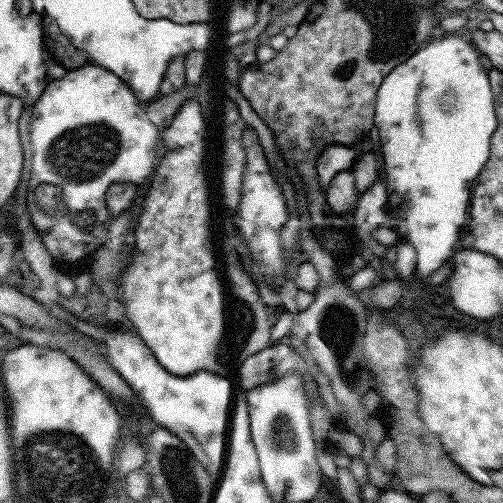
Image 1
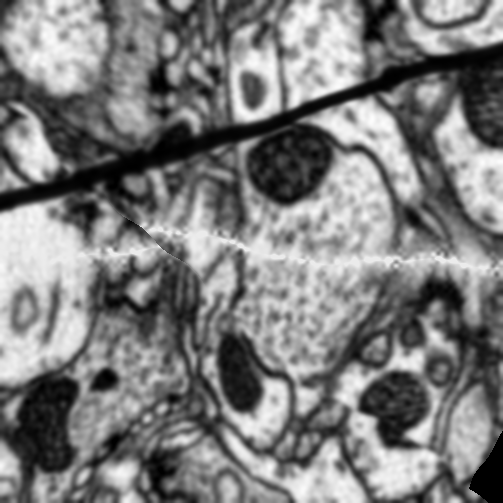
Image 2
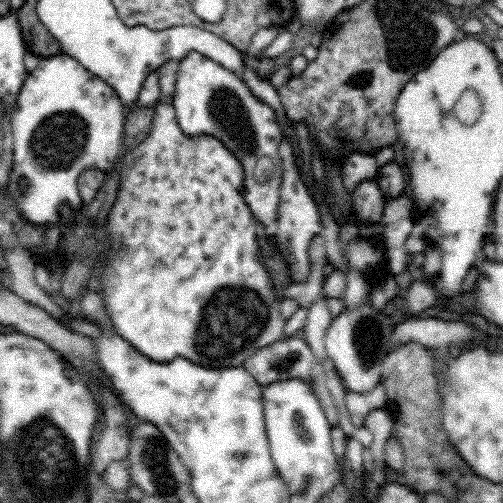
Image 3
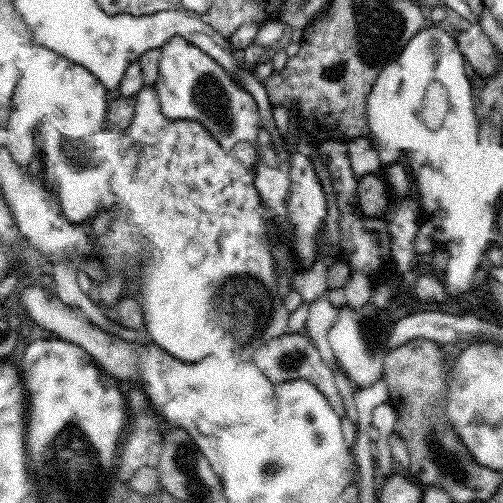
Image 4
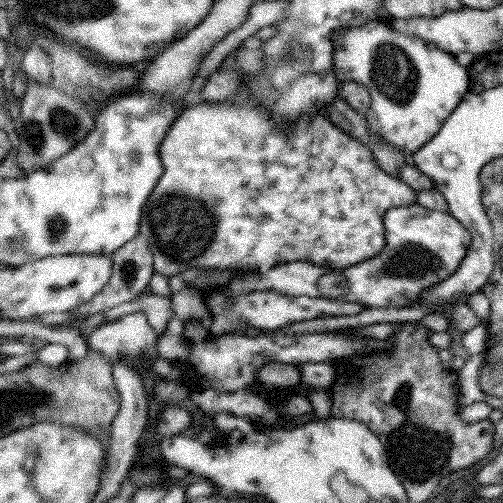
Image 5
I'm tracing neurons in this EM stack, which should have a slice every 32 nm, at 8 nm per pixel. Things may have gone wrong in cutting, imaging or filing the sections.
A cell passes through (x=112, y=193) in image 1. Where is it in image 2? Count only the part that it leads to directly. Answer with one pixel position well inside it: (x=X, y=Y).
(x=375, y=351)

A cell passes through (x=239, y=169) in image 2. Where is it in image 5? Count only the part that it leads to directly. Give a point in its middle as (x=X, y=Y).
(x=232, y=198)

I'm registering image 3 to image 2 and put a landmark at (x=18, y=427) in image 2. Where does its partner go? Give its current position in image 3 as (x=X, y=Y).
(x=429, y=21)

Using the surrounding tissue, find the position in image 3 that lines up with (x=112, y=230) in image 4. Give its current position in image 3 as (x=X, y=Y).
(x=78, y=229)

